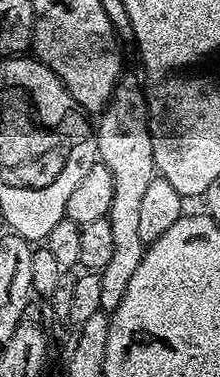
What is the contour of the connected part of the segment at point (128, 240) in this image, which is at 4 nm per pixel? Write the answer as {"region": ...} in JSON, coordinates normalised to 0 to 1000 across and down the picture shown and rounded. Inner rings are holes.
{"region":[[[586,207],[555,210],[495,273],[436,310],[432,369],[455,432],[477,435],[486,451],[505,451],[514,475],[514,523],[486,576],[505,599],[514,660],[486,706],[450,721],[459,737],[450,801],[464,820],[509,822],[541,812],[559,769],[577,764],[595,727],[614,727],[614,714],[632,706],[668,655],[632,631],[632,554],[668,493],[705,472],[705,448],[677,353],[677,294],[636,220],[600,223]]]}

